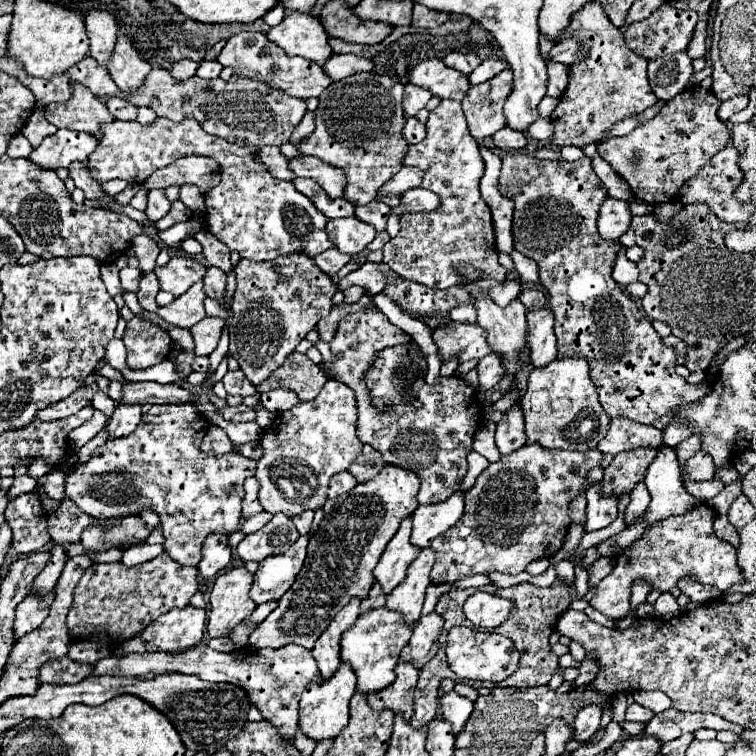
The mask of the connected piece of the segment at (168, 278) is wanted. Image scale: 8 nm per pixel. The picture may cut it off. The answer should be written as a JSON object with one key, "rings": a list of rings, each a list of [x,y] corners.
{"rings":[[[188,256],[170,258],[166,266],[154,268],[154,274],[158,276],[158,282],[160,282],[160,290],[170,292],[176,298],[182,296],[192,284],[202,280],[204,272],[206,268],[198,260]]]}

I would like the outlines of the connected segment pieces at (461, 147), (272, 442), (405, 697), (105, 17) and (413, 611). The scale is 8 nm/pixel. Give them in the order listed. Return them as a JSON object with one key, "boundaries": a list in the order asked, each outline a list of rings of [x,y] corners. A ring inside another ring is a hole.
{"boundaries":[[[[442,100],[440,106],[430,112],[430,118],[426,122],[428,128],[428,136],[416,144],[410,146],[408,154],[404,156],[404,164],[406,166],[418,166],[424,172],[424,182],[422,188],[434,190],[440,196],[440,208],[434,212],[420,212],[420,214],[402,214],[400,216],[400,232],[396,238],[392,238],[390,242],[386,242],[386,246],[382,248],[384,252],[384,262],[400,276],[406,280],[414,280],[420,282],[428,288],[446,288],[446,286],[456,286],[456,282],[460,282],[460,276],[454,272],[454,264],[466,262],[466,264],[474,264],[474,268],[482,270],[486,278],[496,278],[496,280],[506,280],[506,268],[500,266],[498,262],[498,254],[496,254],[496,246],[494,246],[494,226],[492,226],[492,212],[488,208],[488,204],[482,200],[478,184],[480,178],[484,174],[484,162],[478,150],[476,140],[470,136],[468,126],[466,126],[466,118],[462,112],[460,102],[456,100]]],[[[328,380],[314,400],[300,402],[278,414],[262,434],[264,456],[256,462],[262,508],[270,514],[282,512],[292,518],[304,510],[324,506],[330,478],[348,470],[362,450],[362,442],[356,436],[356,418],[354,390],[338,380]]],[[[398,664],[394,672],[396,672],[394,684],[376,694],[370,694],[368,704],[374,710],[390,710],[394,714],[402,714],[408,722],[412,718],[412,698],[418,672],[412,664]]],[[[94,8],[86,14],[86,32],[90,38],[90,56],[98,60],[98,64],[106,66],[116,42],[116,18],[106,10]]],[[[424,548],[418,558],[410,564],[406,580],[394,588],[394,592],[386,598],[386,606],[402,614],[406,624],[416,626],[420,620],[420,610],[424,602],[424,592],[430,586],[430,570],[434,566],[434,552]]]]}

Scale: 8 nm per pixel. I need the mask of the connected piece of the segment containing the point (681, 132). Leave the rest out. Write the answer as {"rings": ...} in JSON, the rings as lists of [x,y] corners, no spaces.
{"rings":[[[700,86],[686,88],[682,94],[666,102],[652,120],[638,124],[628,136],[602,142],[598,154],[622,180],[626,180],[638,200],[652,206],[670,202],[678,196],[680,186],[696,176],[698,170],[728,144],[730,130],[716,116],[718,106],[720,104],[710,90]]]}

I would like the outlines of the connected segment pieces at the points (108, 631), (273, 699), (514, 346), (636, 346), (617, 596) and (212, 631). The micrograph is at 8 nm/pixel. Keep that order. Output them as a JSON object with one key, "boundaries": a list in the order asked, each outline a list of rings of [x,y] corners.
{"boundaries":[[[[166,552],[158,558],[126,568],[122,562],[92,564],[74,590],[74,602],[68,612],[68,630],[72,640],[96,640],[110,648],[142,632],[152,620],[172,608],[188,606],[198,590],[198,570],[172,560]]],[[[198,644],[190,650],[168,654],[168,652],[154,652],[154,654],[128,654],[122,658],[108,656],[94,664],[94,676],[110,674],[110,676],[142,676],[146,672],[152,674],[166,674],[166,672],[180,672],[198,676],[206,682],[228,682],[238,688],[242,688],[248,694],[248,700],[252,706],[256,706],[272,726],[278,728],[278,734],[294,744],[294,736],[298,730],[298,702],[300,694],[304,692],[306,684],[310,682],[322,682],[320,672],[316,666],[316,660],[312,658],[312,652],[302,646],[282,646],[278,650],[272,648],[252,648],[246,646],[242,650],[234,650],[230,654],[216,652],[206,644]]],[[[478,296],[474,302],[478,324],[488,332],[488,342],[506,362],[506,374],[514,378],[520,368],[518,360],[528,354],[526,346],[526,308],[516,298],[508,306],[498,306],[490,296]]],[[[520,152],[506,154],[502,158],[500,192],[514,200],[514,248],[538,264],[540,286],[550,296],[548,304],[556,318],[554,332],[558,338],[558,356],[582,356],[588,360],[590,380],[598,388],[600,404],[610,418],[624,416],[640,424],[652,424],[668,410],[684,402],[700,400],[710,392],[710,384],[706,380],[702,380],[700,384],[688,384],[674,372],[676,352],[670,346],[662,344],[662,338],[656,334],[650,320],[638,310],[636,302],[630,300],[630,296],[614,282],[612,266],[620,246],[618,242],[608,242],[598,234],[598,208],[608,192],[592,170],[592,162],[588,156],[582,156],[576,162],[552,162],[538,160],[536,156]]],[[[702,504],[692,508],[684,516],[672,516],[654,524],[642,536],[642,540],[634,542],[630,548],[618,554],[618,558],[614,558],[614,570],[610,576],[600,580],[594,596],[590,598],[590,606],[612,620],[622,620],[630,616],[630,588],[638,578],[652,582],[654,588],[660,592],[670,592],[684,576],[694,576],[700,582],[716,586],[722,592],[734,584],[742,584],[742,570],[738,568],[736,556],[738,550],[714,536],[714,518],[716,512],[710,506]]],[[[232,568],[220,574],[210,592],[210,612],[206,620],[206,630],[210,638],[228,636],[232,628],[244,622],[256,608],[254,600],[248,596],[254,574],[246,568]]]]}

